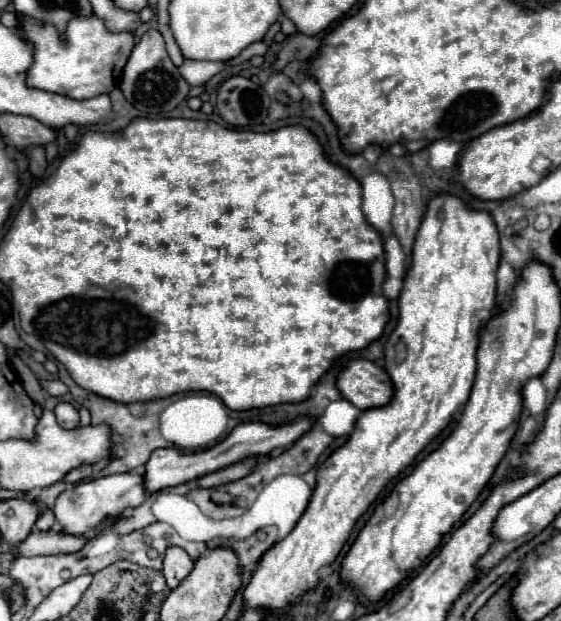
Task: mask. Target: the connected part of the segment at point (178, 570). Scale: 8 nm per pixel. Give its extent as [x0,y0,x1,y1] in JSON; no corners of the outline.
[162,546,194,590]

